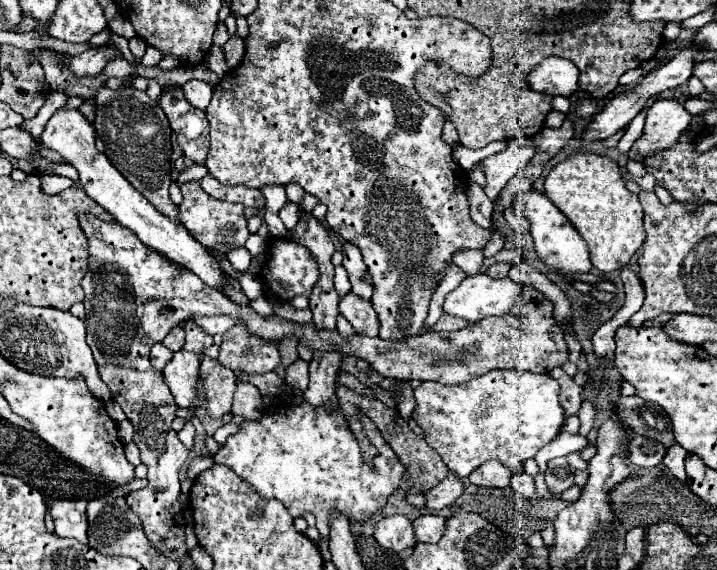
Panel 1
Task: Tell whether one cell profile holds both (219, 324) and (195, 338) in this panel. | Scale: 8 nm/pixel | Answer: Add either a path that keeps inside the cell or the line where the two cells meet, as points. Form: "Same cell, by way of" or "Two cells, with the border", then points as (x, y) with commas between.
Two cells, with the border (191, 319), (191, 321), (194, 324), (198, 325), (198, 328), (204, 329), (204, 332), (207, 332), (210, 336), (213, 337)

